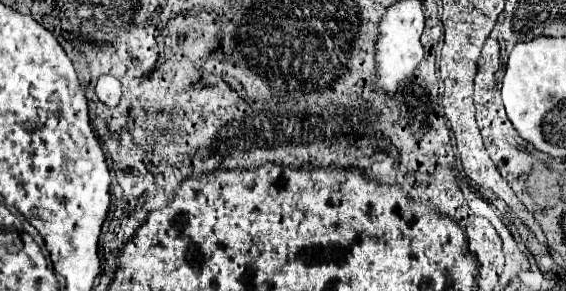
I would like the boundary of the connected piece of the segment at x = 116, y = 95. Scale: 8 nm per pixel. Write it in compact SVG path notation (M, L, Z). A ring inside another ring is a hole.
M102 75L96 83L96 95L98 99L108 105L108 107L116 107L120 103L120 97L122 97L122 87L120 87L120 81L112 75Z

